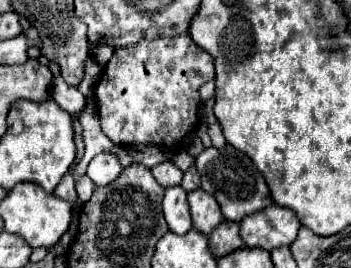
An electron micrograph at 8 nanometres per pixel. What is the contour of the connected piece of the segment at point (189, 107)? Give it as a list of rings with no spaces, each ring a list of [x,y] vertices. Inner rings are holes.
[[[189,34],[117,48],[95,88],[101,130],[117,146],[151,144],[179,150],[197,126],[199,88],[211,78],[215,78],[213,56],[199,48]]]

